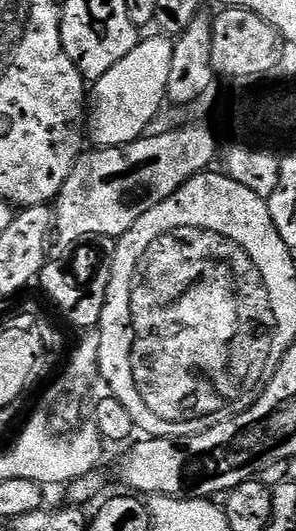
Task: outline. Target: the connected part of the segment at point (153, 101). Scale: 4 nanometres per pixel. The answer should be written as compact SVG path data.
M167 36L144 37L105 76L94 79L89 90L89 117L85 126L96 147L124 146L144 137L147 125L155 118L159 105L164 105L169 84L169 63L173 60L174 41Z

